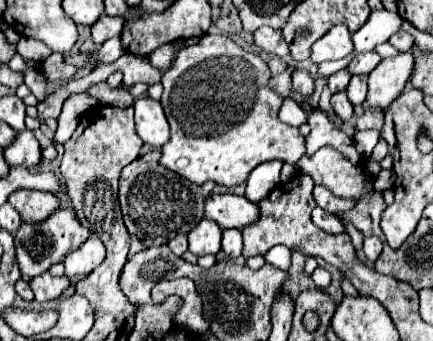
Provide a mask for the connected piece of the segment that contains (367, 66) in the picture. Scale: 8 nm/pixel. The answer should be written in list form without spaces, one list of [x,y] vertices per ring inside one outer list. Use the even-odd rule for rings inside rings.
[[[361,52],[359,56],[355,56],[355,60],[351,60],[347,70],[351,74],[369,74],[379,62],[381,62],[381,58],[377,52]]]

